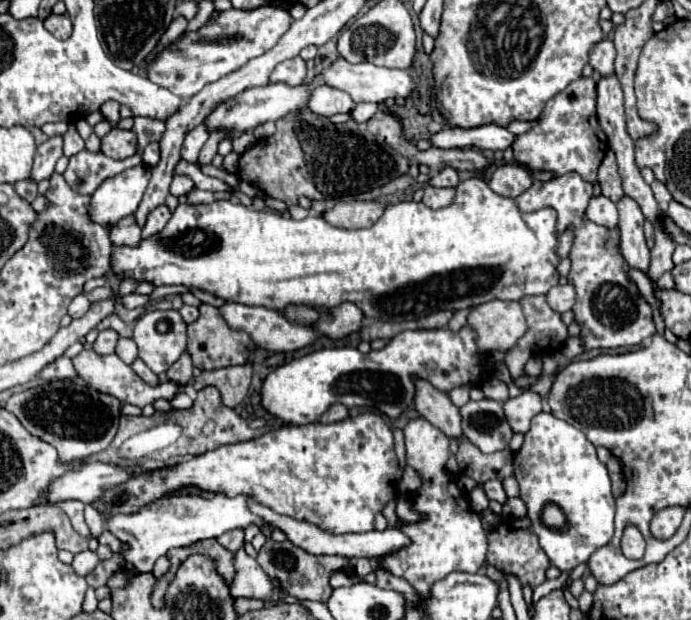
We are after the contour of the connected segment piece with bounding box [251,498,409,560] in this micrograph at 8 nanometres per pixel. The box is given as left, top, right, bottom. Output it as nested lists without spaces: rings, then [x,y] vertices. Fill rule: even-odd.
[[[397,498],[389,500],[389,504],[383,508],[383,516],[387,518],[387,530],[383,530],[383,532],[371,530],[371,532],[365,532],[365,534],[331,534],[331,532],[327,532],[327,530],[323,530],[323,528],[319,528],[319,526],[315,526],[311,522],[275,514],[271,508],[267,508],[263,504],[257,504],[257,502],[251,504],[251,512],[261,516],[269,526],[281,528],[287,534],[289,542],[297,544],[299,548],[303,548],[303,550],[307,550],[311,554],[341,554],[345,558],[361,558],[361,556],[365,556],[365,558],[371,560],[371,558],[379,558],[379,556],[385,556],[389,552],[395,552],[395,550],[409,544],[409,538],[405,534],[401,534],[397,530],[397,526],[395,526],[395,506],[397,506]]]

